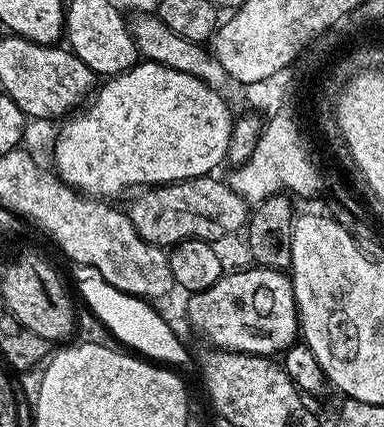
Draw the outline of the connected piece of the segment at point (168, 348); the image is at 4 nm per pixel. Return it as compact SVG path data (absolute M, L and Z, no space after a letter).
M78 266L74 272L84 305L98 317L118 343L150 361L171 368L180 368L179 366L188 362L189 354L184 344L168 322L163 320L162 316L152 307L154 306L152 303L121 292L100 276L92 266Z

